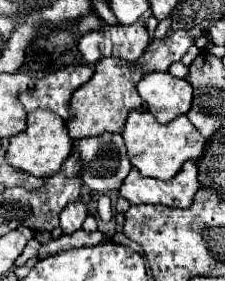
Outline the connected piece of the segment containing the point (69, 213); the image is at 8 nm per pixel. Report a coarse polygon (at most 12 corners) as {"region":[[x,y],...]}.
{"region":[[80,201],[68,203],[60,213],[62,233],[82,227],[88,209]]}

